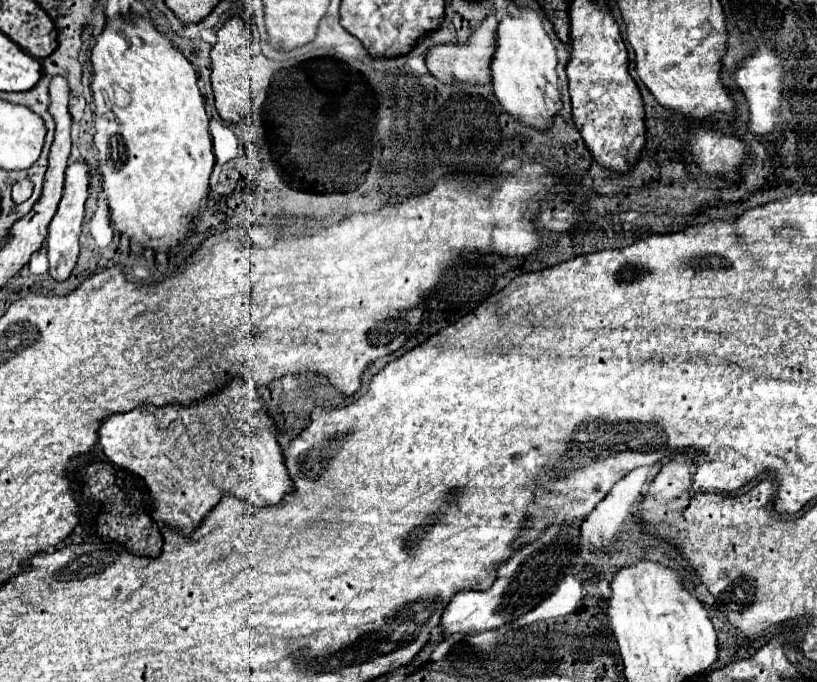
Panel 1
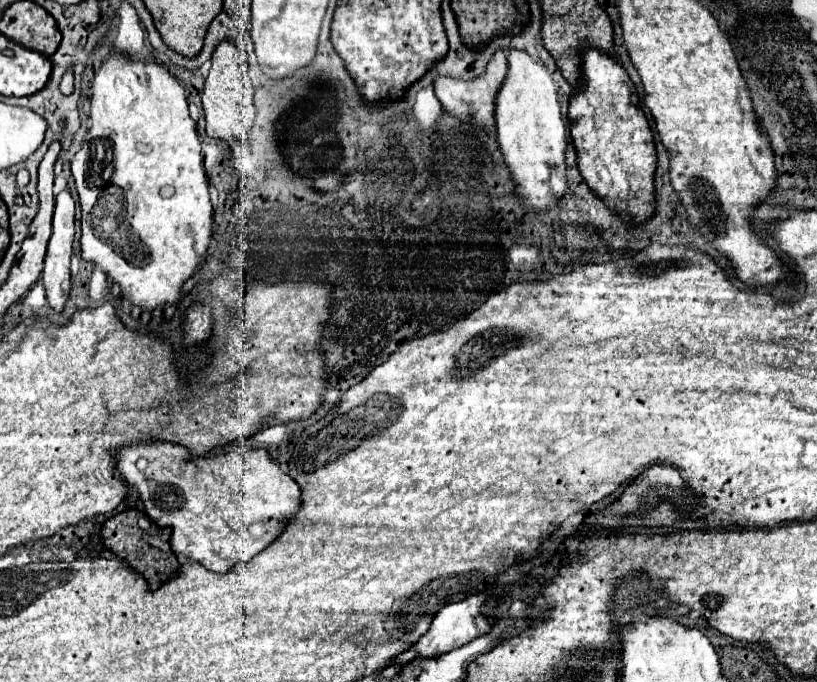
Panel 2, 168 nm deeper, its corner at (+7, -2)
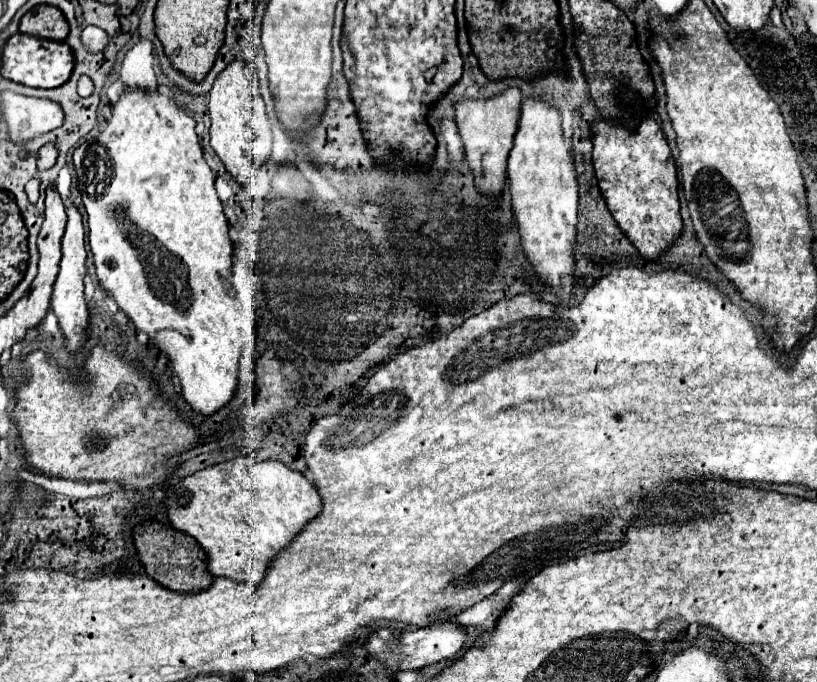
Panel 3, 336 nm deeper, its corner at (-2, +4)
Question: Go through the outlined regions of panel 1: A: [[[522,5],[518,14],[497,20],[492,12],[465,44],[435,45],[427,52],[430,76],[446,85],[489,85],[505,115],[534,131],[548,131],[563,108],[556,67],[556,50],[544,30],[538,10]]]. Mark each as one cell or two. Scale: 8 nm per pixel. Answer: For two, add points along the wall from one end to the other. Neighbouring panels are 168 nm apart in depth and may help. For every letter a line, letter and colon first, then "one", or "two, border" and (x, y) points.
A: two, border (499, 21), (494, 37), (494, 53), (490, 59), (489, 66), (490, 85)

